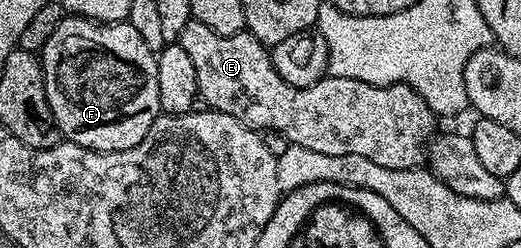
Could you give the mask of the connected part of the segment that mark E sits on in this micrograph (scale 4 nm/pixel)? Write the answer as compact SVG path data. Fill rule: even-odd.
M191 19L180 31L177 45L184 47L196 66L198 95L216 113L232 115L255 131L269 131L286 138L291 145L304 147L311 155L322 157L367 157L382 169L410 169L423 164L424 150L435 136L436 115L411 85L373 85L351 77L327 75L315 85L301 89L280 79L270 58L270 49L248 31L236 35L216 35L212 27Z

